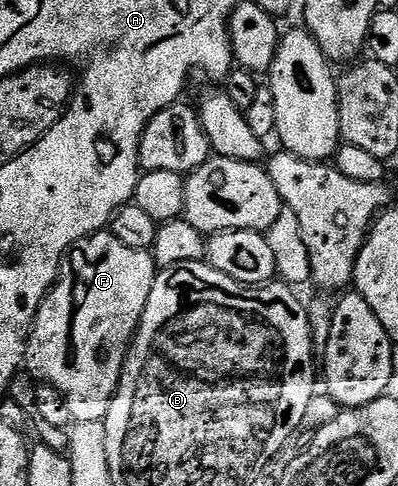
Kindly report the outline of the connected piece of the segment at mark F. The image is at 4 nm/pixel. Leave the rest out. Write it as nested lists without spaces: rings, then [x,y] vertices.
[[[103,229],[97,235],[90,235],[86,239],[81,239],[66,252],[66,258],[58,272],[58,279],[54,282],[54,287],[46,295],[46,299],[40,305],[40,309],[34,318],[34,328],[30,331],[30,339],[26,343],[26,358],[24,360],[25,370],[30,370],[30,375],[39,384],[54,387],[68,401],[68,413],[74,423],[80,421],[103,421],[108,409],[112,405],[114,395],[118,391],[118,382],[122,376],[122,370],[126,364],[126,355],[130,351],[130,344],[134,342],[134,335],[138,331],[138,326],[144,313],[144,305],[148,305],[148,297],[152,294],[152,285],[156,281],[159,273],[159,266],[154,262],[153,254],[140,249],[128,249],[128,245],[123,245],[121,241],[116,241],[116,237],[110,234],[109,230]]]

